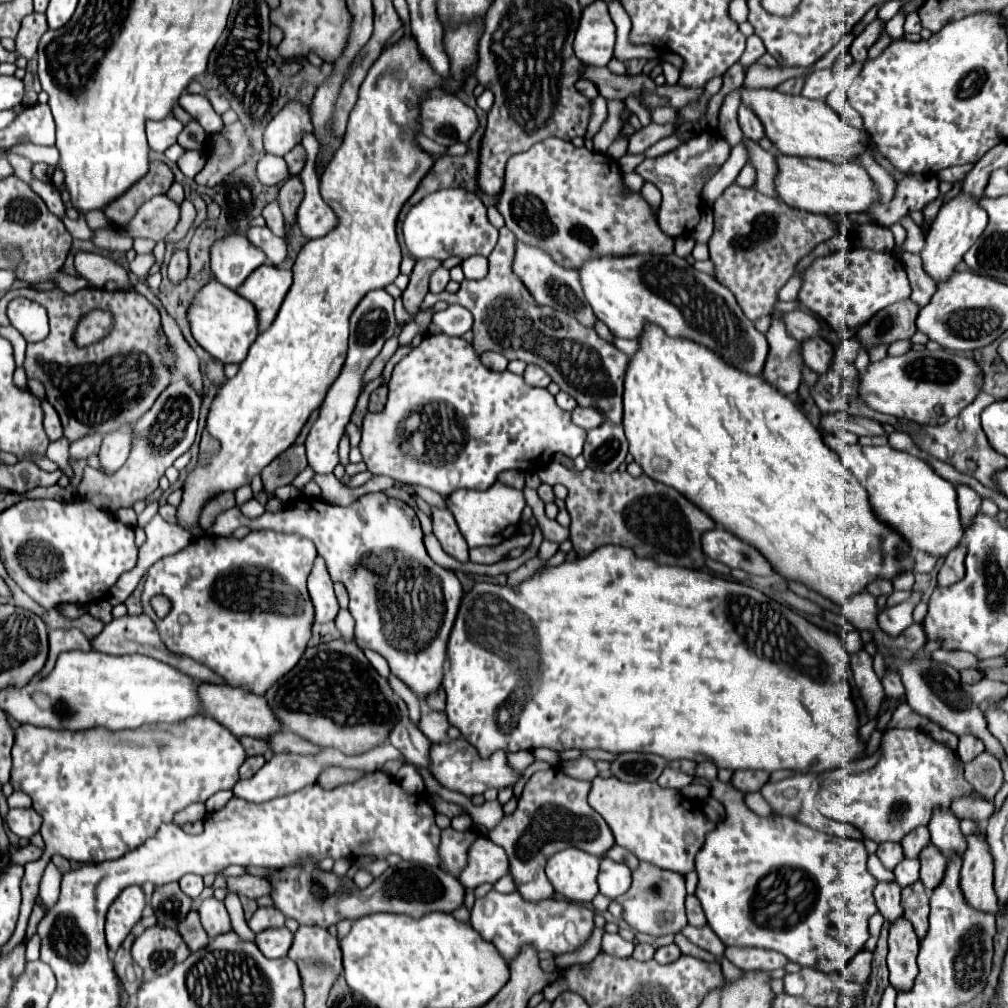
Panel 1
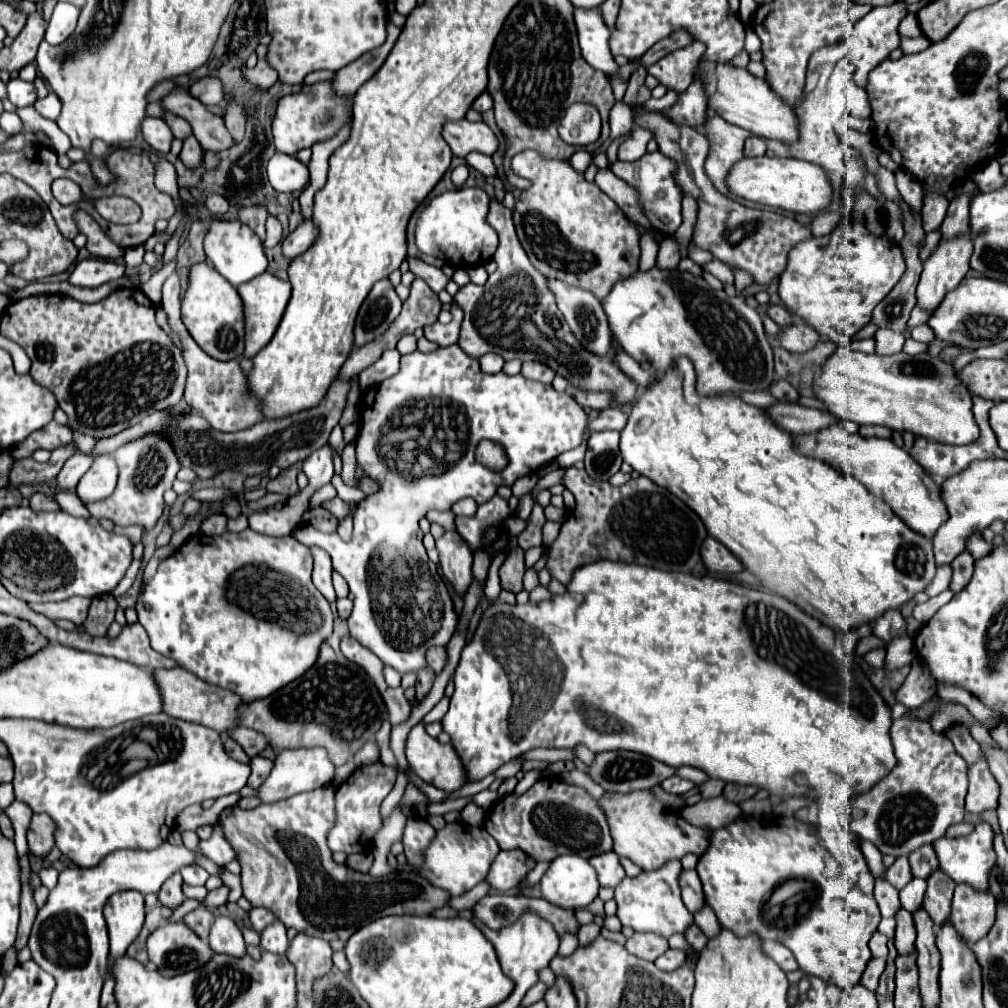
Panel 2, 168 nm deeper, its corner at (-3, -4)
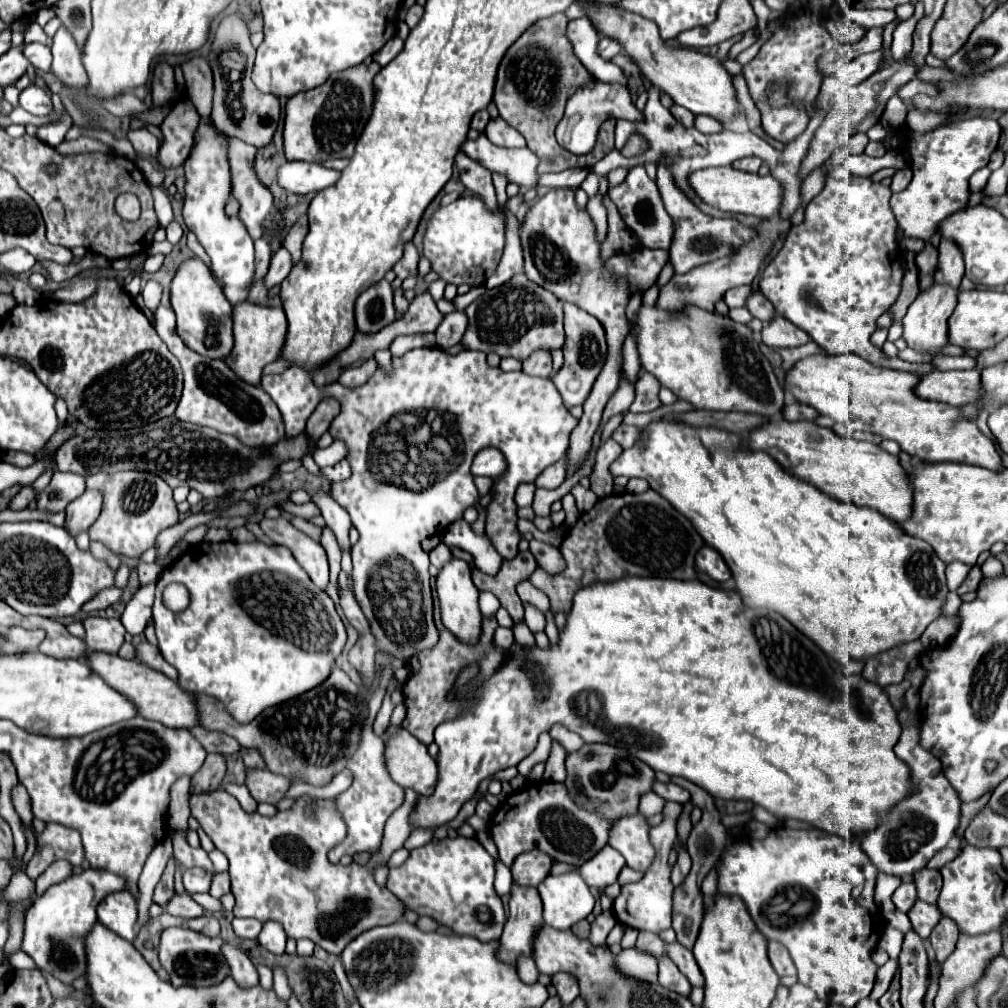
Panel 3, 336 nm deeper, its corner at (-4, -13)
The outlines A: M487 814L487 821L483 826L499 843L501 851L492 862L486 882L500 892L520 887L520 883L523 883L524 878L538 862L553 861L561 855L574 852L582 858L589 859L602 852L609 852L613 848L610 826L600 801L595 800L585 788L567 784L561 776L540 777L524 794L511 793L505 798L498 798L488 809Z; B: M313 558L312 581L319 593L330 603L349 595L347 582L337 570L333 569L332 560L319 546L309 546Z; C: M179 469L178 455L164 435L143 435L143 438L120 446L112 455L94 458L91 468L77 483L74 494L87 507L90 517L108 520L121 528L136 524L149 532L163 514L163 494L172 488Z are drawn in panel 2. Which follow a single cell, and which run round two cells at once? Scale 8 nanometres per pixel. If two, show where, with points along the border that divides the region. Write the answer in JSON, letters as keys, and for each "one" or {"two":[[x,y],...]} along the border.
{"A":{"two":[[501,851],[517,848],[526,852],[537,862]]},"B":{"two":[[334,570],[331,573],[331,583],[338,597]]},"C":{"two":[[112,455],[117,466],[117,481],[114,490],[103,499],[89,502],[86,506]]}}

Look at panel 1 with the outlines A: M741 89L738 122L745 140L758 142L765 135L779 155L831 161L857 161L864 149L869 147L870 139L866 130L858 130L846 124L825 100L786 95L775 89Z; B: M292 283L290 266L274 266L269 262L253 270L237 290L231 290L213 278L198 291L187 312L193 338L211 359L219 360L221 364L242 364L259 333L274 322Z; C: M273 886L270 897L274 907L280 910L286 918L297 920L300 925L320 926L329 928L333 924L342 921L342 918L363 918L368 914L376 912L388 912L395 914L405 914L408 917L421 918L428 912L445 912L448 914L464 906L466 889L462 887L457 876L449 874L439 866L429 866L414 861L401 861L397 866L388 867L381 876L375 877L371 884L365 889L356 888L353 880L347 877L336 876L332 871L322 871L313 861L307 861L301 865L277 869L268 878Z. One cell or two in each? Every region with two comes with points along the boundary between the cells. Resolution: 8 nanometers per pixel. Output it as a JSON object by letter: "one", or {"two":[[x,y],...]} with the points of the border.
{"A":{"two":[[741,102],[743,101],[753,111],[761,122],[765,134]]},"B":{"two":[[234,290],[245,297],[256,310],[258,329],[260,331]]},"C":"one"}

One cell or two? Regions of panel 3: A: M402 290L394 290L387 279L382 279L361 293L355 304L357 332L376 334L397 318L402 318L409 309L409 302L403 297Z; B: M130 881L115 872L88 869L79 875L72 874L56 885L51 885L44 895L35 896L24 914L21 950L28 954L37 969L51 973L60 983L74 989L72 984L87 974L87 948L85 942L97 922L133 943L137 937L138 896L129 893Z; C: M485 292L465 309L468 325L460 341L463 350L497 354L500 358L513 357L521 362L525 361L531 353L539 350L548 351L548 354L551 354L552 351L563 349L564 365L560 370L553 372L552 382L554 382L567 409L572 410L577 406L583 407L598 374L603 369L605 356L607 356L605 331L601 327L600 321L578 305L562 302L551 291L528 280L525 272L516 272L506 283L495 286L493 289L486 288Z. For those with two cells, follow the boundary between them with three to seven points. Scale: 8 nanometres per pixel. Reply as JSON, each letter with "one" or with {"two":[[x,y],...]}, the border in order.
{"A":{"two":[[395,290],[392,301],[397,317]]},"B":{"two":[[127,890],[114,891],[98,904],[96,907],[96,918],[98,921]]},"C":{"two":[[563,302],[562,325],[563,348]]}}

